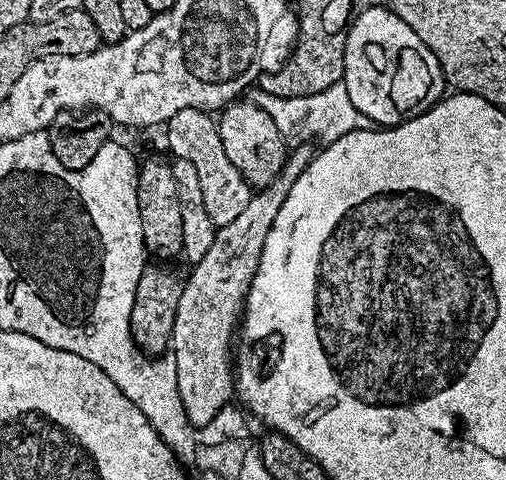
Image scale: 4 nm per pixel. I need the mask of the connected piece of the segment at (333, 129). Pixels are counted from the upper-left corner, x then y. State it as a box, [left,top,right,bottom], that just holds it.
[250,80,376,149]

